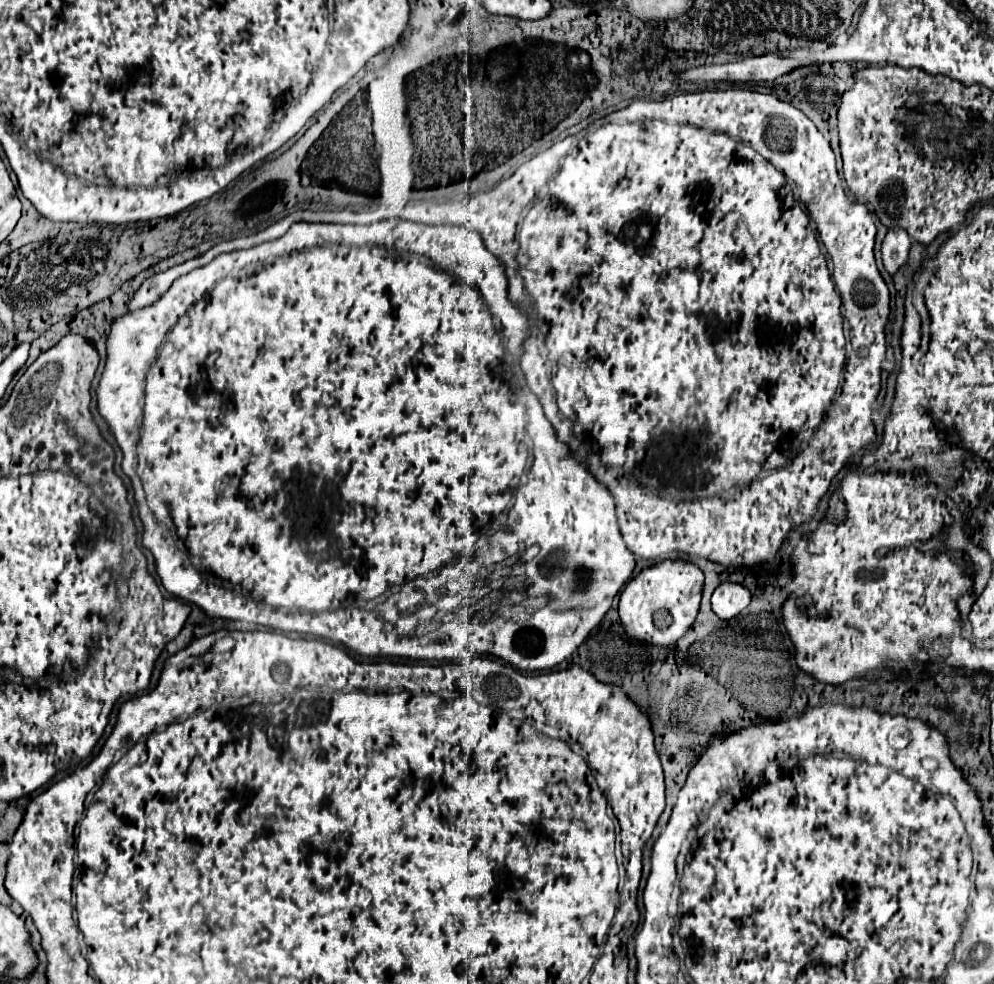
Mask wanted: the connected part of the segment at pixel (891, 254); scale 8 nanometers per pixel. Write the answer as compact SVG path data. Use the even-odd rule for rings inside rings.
M889 229L883 243L881 243L881 259L885 269L893 275L905 261L909 255L909 247L911 247L911 239L903 229Z

